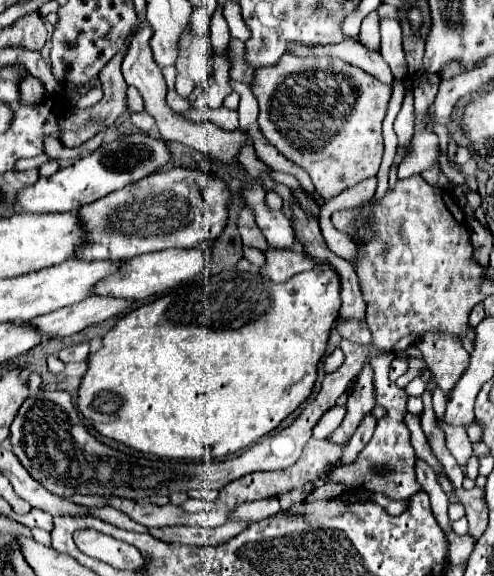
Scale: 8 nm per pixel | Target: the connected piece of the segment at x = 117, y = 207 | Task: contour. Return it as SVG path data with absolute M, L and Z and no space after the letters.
M192 169L158 171L136 185L126 185L92 205L80 207L80 221L88 229L88 241L72 259L80 261L128 261L132 257L164 251L192 249L204 241L216 241L228 221L230 191L222 179Z

